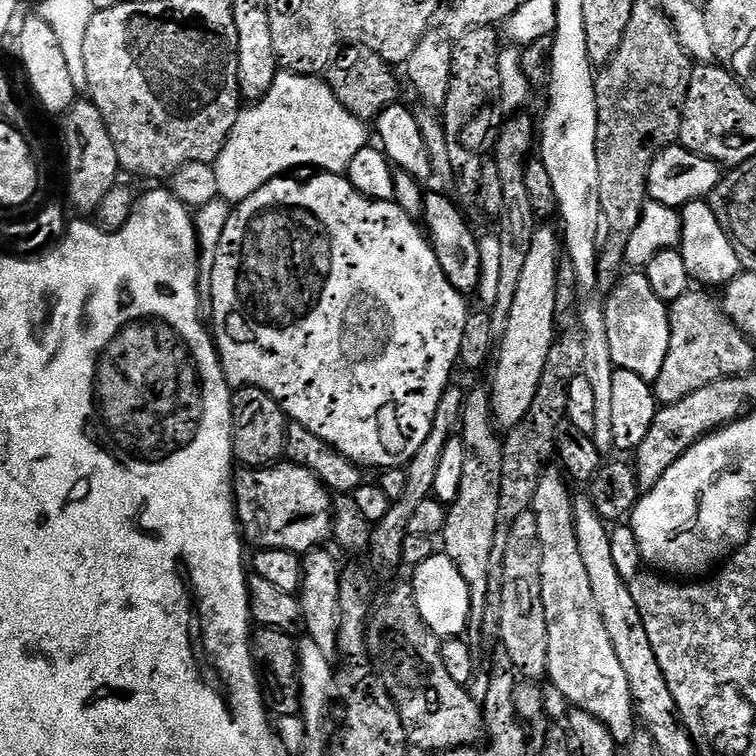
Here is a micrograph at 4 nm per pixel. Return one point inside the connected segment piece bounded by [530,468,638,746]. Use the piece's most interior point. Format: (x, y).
(582, 665)

